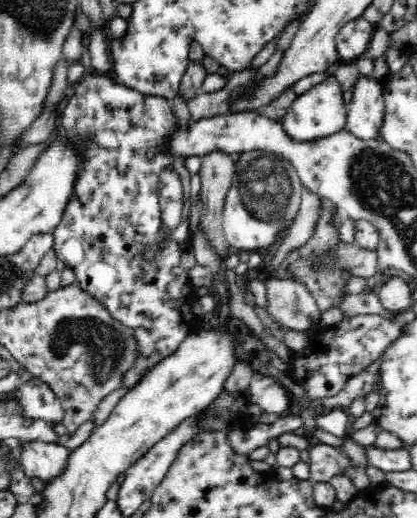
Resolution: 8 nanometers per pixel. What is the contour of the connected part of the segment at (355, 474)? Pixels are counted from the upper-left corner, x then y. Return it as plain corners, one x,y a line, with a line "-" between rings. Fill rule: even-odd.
348,437
340,446
313,441
309,451
309,478
314,483
329,483
333,476
350,476
358,492
372,486
367,473
368,446

